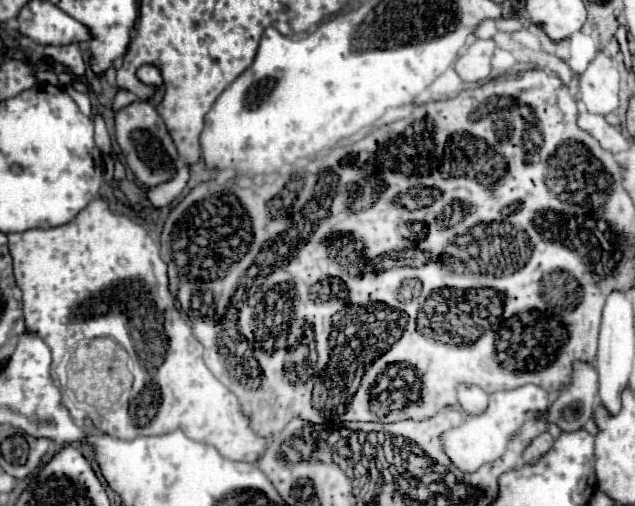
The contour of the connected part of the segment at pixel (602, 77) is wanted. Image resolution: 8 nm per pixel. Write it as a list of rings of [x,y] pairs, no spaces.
[[[599,53],[581,75],[581,101],[597,115],[609,115],[619,107],[619,71],[605,53]]]

